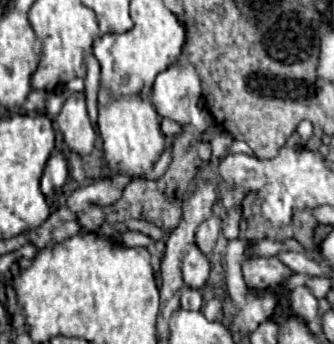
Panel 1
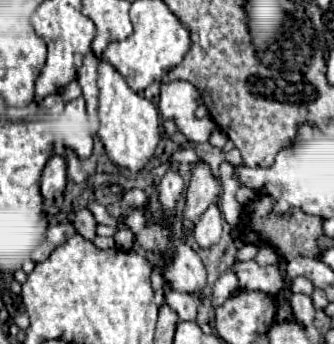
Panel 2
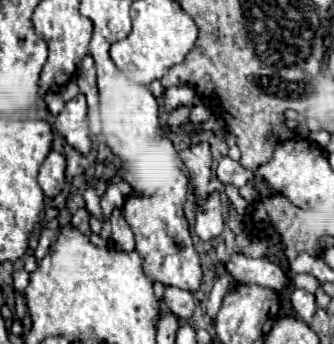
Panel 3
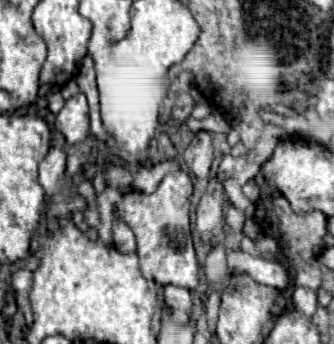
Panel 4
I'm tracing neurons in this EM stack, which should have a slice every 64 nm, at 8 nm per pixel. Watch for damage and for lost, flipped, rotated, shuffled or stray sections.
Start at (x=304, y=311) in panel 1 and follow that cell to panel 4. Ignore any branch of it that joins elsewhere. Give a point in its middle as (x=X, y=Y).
(x=306, y=300)

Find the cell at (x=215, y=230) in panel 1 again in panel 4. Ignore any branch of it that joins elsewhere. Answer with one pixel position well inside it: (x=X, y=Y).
(x=210, y=213)

